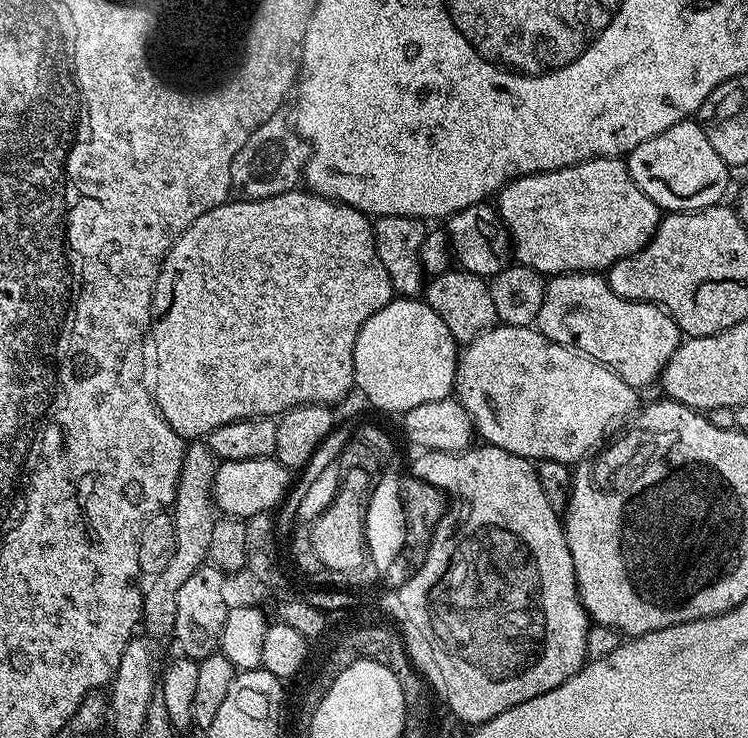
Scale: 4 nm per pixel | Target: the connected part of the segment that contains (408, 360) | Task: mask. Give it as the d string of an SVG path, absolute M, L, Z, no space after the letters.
M394 298L378 314L374 314L362 326L358 342L354 346L355 387L380 412L403 414L414 406L426 406L426 402L447 400L453 395L456 383L458 345L446 330L446 322L434 314L430 305L420 298Z

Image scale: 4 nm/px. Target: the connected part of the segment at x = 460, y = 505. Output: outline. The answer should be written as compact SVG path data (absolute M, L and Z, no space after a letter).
M481 443L479 446L473 446L466 449L462 453L455 452L430 452L421 451L420 456L411 457L410 472L411 475L417 476L422 482L430 482L430 486L440 489L447 497L448 501L444 509L444 517L436 524L436 529L432 531L432 539L428 542L427 551L423 553L422 559L419 561L418 567L413 571L411 578L405 582L401 588L395 589L391 593L392 597L386 603L386 609L391 613L397 614L398 620L404 620L404 628L406 629L407 642L412 644L412 649L406 653L408 660L416 663L416 668L425 676L427 683L433 693L439 699L446 702L446 706L450 706L454 710L454 714L459 716L468 716L468 720L484 720L484 716L491 716L492 719L498 718L498 714L502 714L506 710L510 710L514 706L518 706L522 702L530 702L530 698L538 698L538 694L546 694L546 690L554 690L558 686L562 686L562 682L566 682L566 678L570 678L574 673L579 672L586 663L586 640L588 638L588 630L590 627L590 617L586 609L582 606L580 595L576 589L576 579L574 578L574 558L570 554L570 546L566 542L566 534L564 533L564 525L561 517L558 515L558 509L550 506L550 498L546 498L546 490L542 490L542 482L538 482L538 474L536 473L536 464L531 460L510 454L510 450L502 450L493 444Z

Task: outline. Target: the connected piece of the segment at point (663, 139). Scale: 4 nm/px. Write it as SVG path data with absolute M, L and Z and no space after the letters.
M689 118L662 130L650 142L642 142L626 157L630 178L665 213L697 212L721 203L728 192L730 169L710 146L710 138L702 134L700 125Z

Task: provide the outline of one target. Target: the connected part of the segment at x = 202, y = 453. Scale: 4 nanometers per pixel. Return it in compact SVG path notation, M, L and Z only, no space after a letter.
M192 442L184 449L184 461L180 477L176 483L176 499L170 505L170 515L174 524L174 554L170 554L170 563L158 575L151 577L143 585L144 615L143 627L148 627L152 636L171 637L176 631L178 614L178 590L208 560L210 537L218 519L214 511L212 498L212 479L216 473L218 461L208 449L207 443Z

